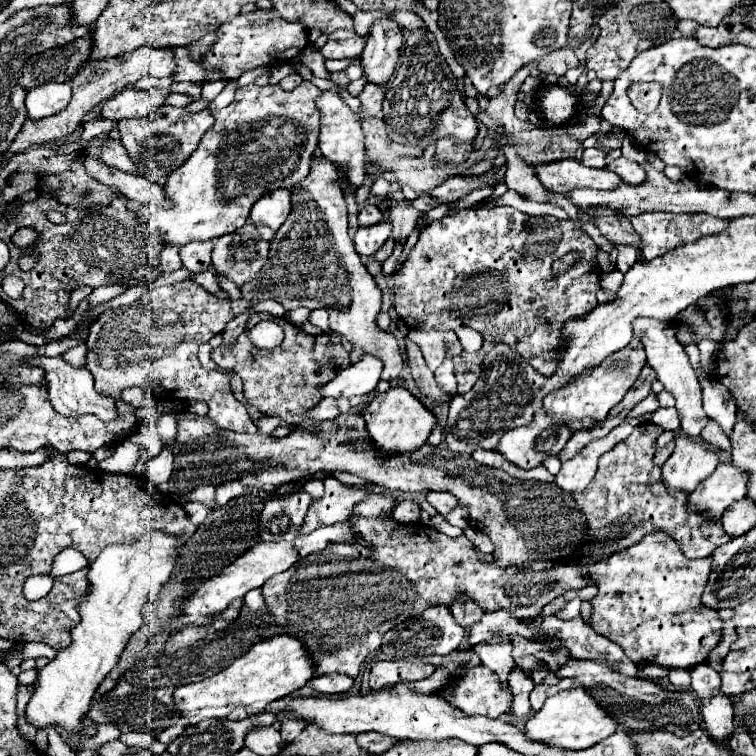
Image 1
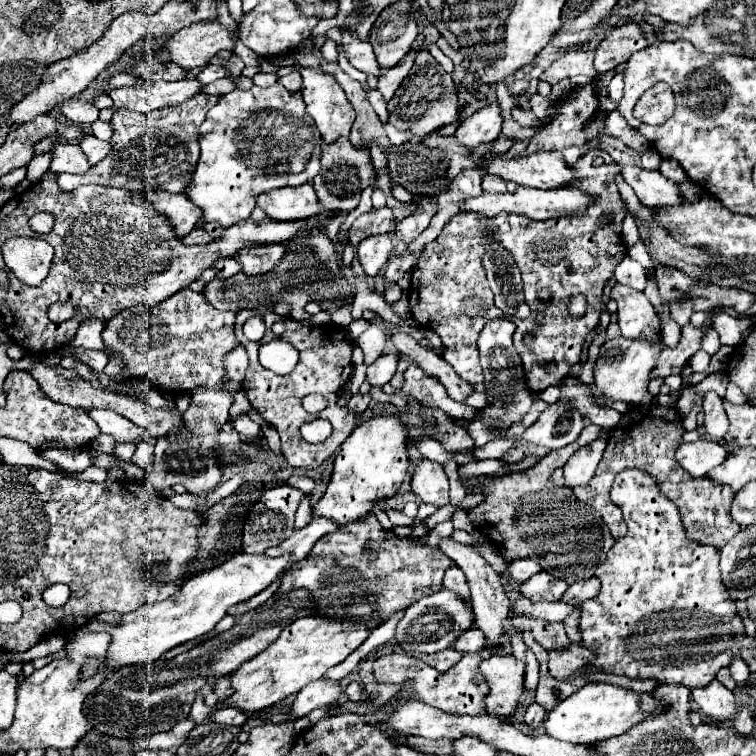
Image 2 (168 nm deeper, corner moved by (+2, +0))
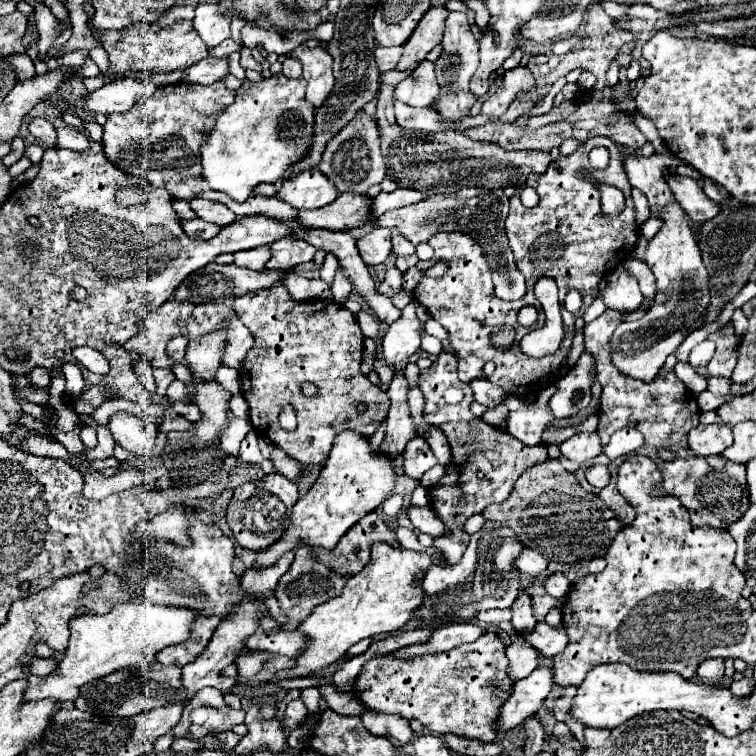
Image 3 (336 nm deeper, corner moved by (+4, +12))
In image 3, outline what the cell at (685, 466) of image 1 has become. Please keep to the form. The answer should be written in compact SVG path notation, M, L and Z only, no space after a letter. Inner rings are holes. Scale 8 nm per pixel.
M699 424L689 432L689 450L697 456L721 454L733 444L733 434L727 424Z

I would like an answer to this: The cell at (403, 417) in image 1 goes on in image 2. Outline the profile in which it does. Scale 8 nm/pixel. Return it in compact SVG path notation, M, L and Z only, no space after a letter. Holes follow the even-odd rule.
M385 410L367 418L353 434L341 444L339 454L333 462L333 474L323 498L313 506L313 516L323 516L339 526L363 520L373 504L393 498L405 480L409 458L407 458L407 430L397 416Z

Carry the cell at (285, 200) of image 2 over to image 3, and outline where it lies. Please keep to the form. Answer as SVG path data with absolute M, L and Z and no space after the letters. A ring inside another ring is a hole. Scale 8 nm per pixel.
M317 168L303 170L293 178L281 182L275 198L291 204L293 208L321 208L335 200L337 188Z

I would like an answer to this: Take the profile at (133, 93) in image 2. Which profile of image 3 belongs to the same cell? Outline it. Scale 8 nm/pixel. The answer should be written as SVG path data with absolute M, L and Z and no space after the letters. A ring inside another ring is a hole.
M205 58L183 70L183 82L189 84L213 84L227 74L227 58Z

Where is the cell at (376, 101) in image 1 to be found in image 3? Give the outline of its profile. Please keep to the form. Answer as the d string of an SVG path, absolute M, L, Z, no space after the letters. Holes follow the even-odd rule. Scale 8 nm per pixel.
M433 6L425 12L425 16L417 24L415 32L411 34L411 38L403 44L403 56L399 60L397 70L407 70L413 64L425 60L425 56L431 52L431 48L435 44L439 44L443 38L445 18L447 18L447 10L443 6Z

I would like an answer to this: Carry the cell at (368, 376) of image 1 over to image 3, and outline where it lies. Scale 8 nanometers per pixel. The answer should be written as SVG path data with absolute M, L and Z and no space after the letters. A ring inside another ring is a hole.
M409 302L403 308L401 318L391 324L391 330L381 340L381 360L389 366L405 364L407 358L421 346L421 322L415 316L417 302Z

